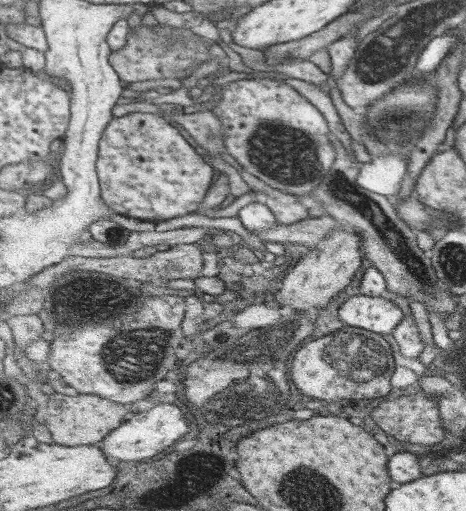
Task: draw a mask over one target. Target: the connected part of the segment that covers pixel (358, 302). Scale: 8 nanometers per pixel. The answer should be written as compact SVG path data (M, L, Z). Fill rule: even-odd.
M354 295L339 307L339 318L348 326L355 326L380 335L393 334L403 321L404 312L387 296Z

